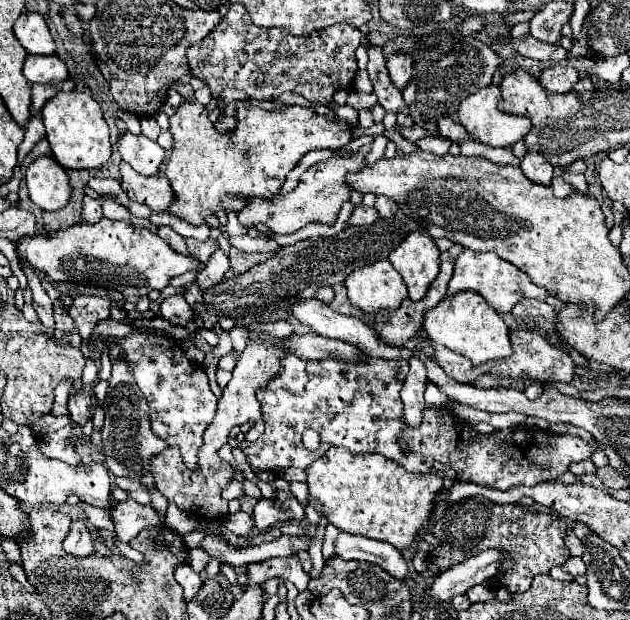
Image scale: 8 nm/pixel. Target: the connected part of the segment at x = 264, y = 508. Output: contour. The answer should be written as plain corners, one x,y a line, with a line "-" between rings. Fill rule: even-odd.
290,489
276,491
272,499
260,499
254,505
252,513
254,525
258,531
268,531
282,521
300,521
304,519
304,505
290,493

